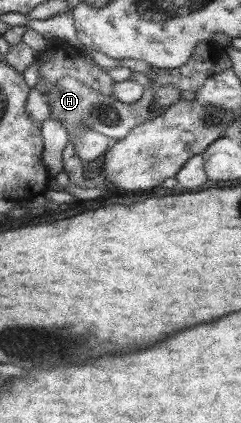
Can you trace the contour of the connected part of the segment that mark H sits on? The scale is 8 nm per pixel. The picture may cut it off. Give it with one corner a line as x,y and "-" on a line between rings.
66,75
57,83
49,85
44,93
49,108
49,118
53,118
64,128
68,134
73,134
77,126
93,129
94,132
102,133
113,142
120,140
133,126
150,120
152,112
146,110
148,92
132,104
122,104
111,94
103,95
93,88
82,84
79,80

